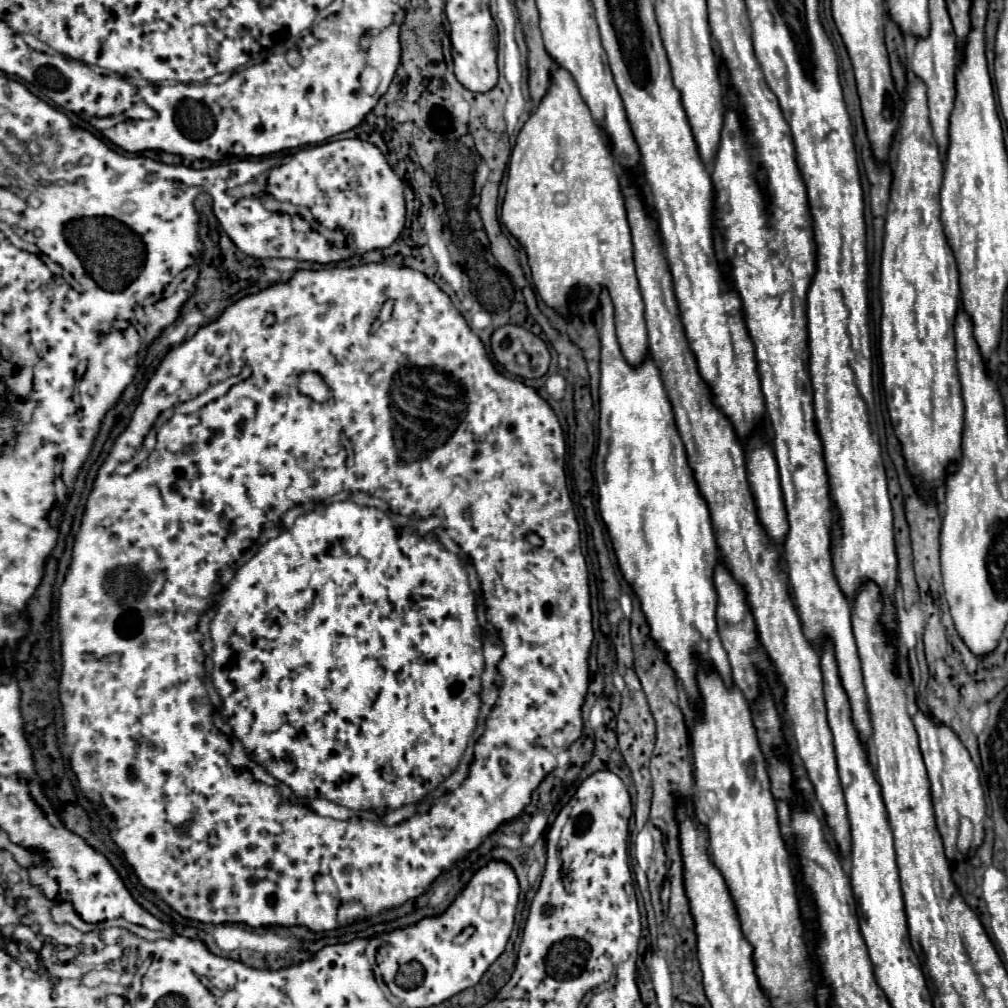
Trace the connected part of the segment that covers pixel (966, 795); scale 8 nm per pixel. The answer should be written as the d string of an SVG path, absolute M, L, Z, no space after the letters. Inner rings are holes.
M917 711L913 715L913 723L919 733L919 745L921 745L921 753L923 753L927 775L929 775L937 831L943 839L945 855L953 863L957 857L957 831L959 831L961 817L969 817L973 823L973 847L979 847L983 843L985 795L983 795L983 789L979 783L979 771L977 771L975 763L971 761L965 745L959 741L959 737L953 729L935 721L933 717L925 715L923 711Z

